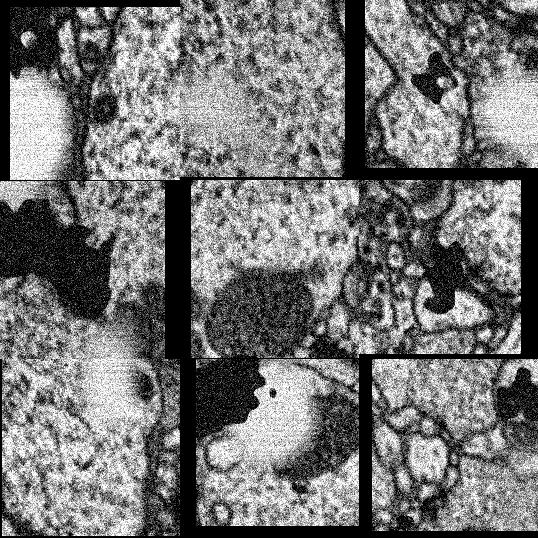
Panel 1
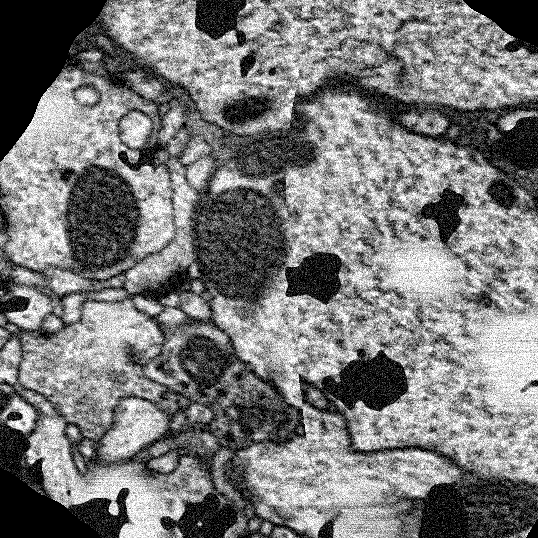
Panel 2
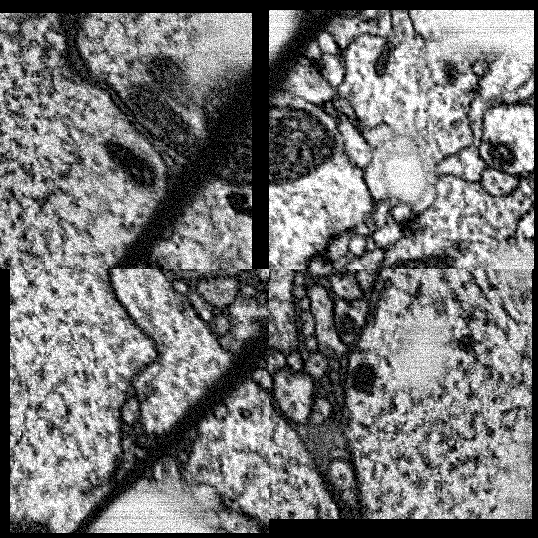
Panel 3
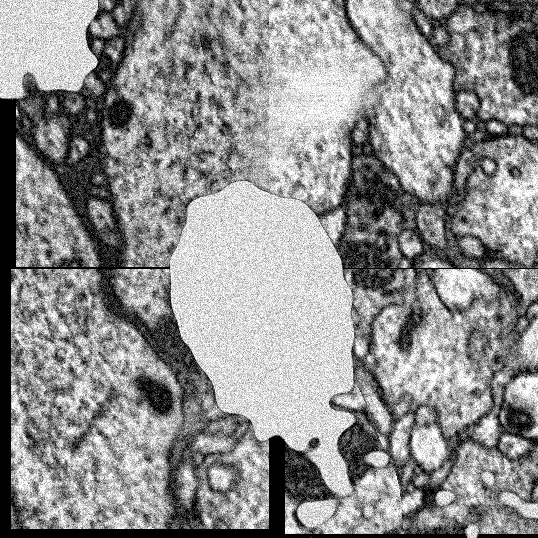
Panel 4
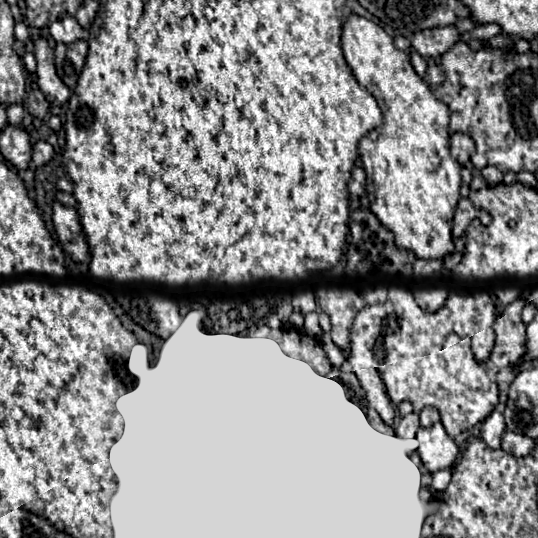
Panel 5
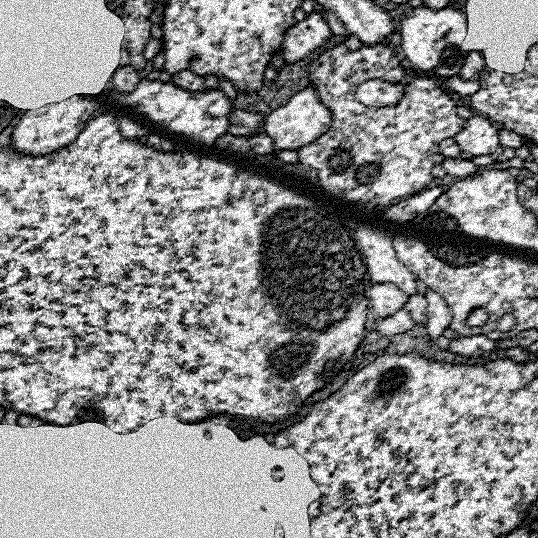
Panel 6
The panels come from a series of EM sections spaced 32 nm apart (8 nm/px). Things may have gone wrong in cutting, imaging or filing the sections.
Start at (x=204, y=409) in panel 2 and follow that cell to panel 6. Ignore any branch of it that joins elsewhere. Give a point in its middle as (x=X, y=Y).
(x=263, y=144)

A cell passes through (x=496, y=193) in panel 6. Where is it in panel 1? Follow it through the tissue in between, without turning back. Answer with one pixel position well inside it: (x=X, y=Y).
(x=312, y=471)

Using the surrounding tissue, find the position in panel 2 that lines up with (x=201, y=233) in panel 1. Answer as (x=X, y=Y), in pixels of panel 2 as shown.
(x=340, y=203)

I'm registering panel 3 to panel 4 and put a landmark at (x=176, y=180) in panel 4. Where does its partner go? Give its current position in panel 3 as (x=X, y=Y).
(x=420, y=442)

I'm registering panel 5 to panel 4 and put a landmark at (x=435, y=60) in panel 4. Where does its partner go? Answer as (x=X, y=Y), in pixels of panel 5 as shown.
(x=430, y=101)

